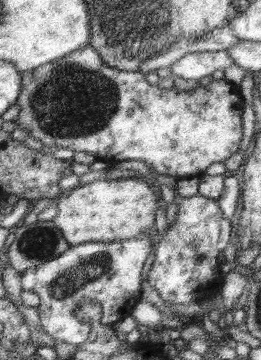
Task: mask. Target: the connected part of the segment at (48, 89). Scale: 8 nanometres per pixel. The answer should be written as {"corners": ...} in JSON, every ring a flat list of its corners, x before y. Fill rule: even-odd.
{"corners":[[92,45,74,50,69,56,38,69,21,72,22,94,16,127,28,129,30,137,40,140,43,146,90,152,96,159,112,164,122,160,142,160,155,172,176,178,204,175,210,164,225,162,236,154,242,140,240,114,244,108,244,100,236,85,222,78,212,79,208,85,194,87,191,91,162,90,159,85,148,84,142,73,141,70,130,72,108,66]]}

